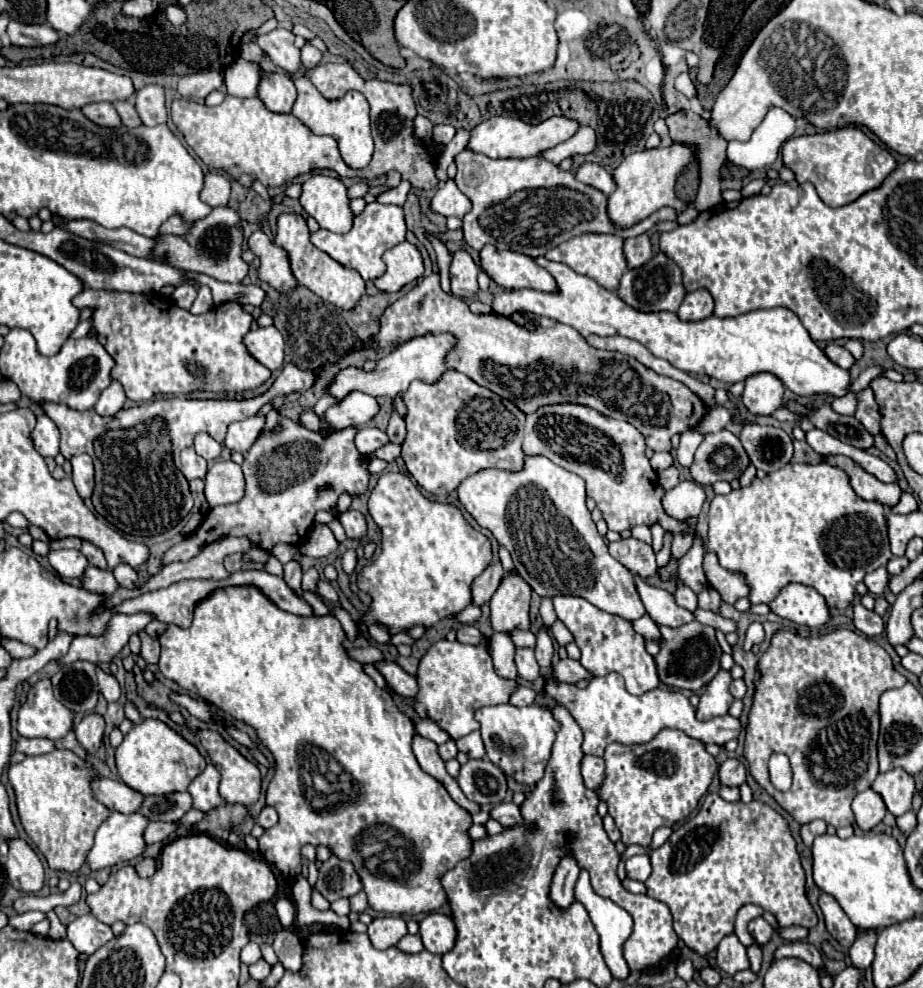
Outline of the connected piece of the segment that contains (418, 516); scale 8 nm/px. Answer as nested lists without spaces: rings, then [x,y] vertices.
[[[386,472],[386,474],[380,476],[378,484],[374,486],[374,490],[372,490],[372,494],[370,494],[368,512],[370,512],[370,516],[374,518],[374,522],[378,524],[378,528],[380,528],[380,532],[382,532],[382,552],[380,552],[380,556],[376,558],[376,562],[374,562],[374,564],[368,564],[368,566],[362,570],[362,574],[358,576],[358,586],[360,586],[364,592],[368,592],[368,594],[372,596],[370,612],[364,614],[364,618],[362,618],[366,624],[368,624],[368,622],[372,622],[372,624],[374,624],[374,622],[382,622],[382,624],[390,626],[390,632],[402,632],[402,630],[408,628],[408,626],[434,626],[434,624],[438,624],[440,620],[450,618],[450,616],[454,616],[456,612],[464,610],[464,608],[472,602],[470,584],[472,584],[472,580],[474,580],[476,576],[480,576],[482,570],[492,562],[492,548],[490,548],[490,540],[468,524],[468,520],[464,518],[464,514],[462,514],[460,508],[456,508],[456,506],[452,506],[452,504],[442,504],[442,502],[432,502],[432,500],[428,500],[428,498],[418,490],[418,486],[410,480],[410,476],[406,476],[406,474]]]

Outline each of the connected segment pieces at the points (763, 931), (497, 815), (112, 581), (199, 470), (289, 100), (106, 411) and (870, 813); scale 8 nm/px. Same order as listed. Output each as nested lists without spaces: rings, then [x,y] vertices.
[[[754,918],[750,924],[748,924],[748,932],[754,936],[754,940],[756,940],[756,944],[762,948],[762,946],[766,946],[770,940],[772,940],[772,936],[774,936],[774,928],[764,920],[764,918]]]
[[[502,802],[498,806],[494,806],[490,810],[490,818],[500,822],[502,826],[514,826],[514,824],[520,824],[522,818],[520,818],[520,808],[512,802]]]
[[[88,566],[82,576],[82,588],[98,592],[98,594],[112,594],[112,590],[118,590],[118,582],[112,572],[100,570],[96,566]]]
[[[184,448],[180,452],[180,470],[186,476],[186,480],[204,478],[206,470],[208,470],[206,466],[208,466],[208,462],[202,456],[198,456],[192,448]]]
[[[262,70],[258,84],[258,98],[272,112],[290,112],[296,100],[296,88],[288,74]]]
[[[112,380],[112,384],[100,394],[94,410],[100,414],[100,416],[114,416],[126,402],[126,396],[124,396],[124,390],[122,390],[122,384]]]
[[[870,788],[856,794],[856,798],[852,802],[852,810],[856,816],[856,824],[866,832],[872,830],[876,824],[880,824],[886,814],[886,806],[884,806],[882,798]]]

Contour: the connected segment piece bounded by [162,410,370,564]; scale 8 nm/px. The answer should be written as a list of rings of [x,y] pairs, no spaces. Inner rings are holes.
[[[276,410],[266,414],[266,428],[264,434],[256,440],[256,444],[246,452],[246,460],[242,464],[244,470],[244,478],[246,478],[246,494],[240,502],[230,504],[230,506],[218,506],[212,508],[208,512],[208,516],[204,518],[204,522],[200,524],[200,528],[188,536],[184,542],[176,544],[174,548],[170,548],[162,562],[170,564],[176,560],[190,560],[192,556],[196,556],[206,544],[212,544],[216,540],[222,540],[226,536],[248,536],[252,540],[254,546],[266,548],[270,550],[276,542],[286,542],[286,544],[300,544],[302,538],[308,534],[308,528],[314,522],[314,514],[318,510],[332,510],[336,506],[336,500],[340,494],[348,492],[350,496],[362,496],[368,488],[368,470],[366,464],[362,462],[362,454],[356,450],[354,446],[354,434],[356,428],[344,428],[344,430],[336,430],[332,434],[328,434],[328,438],[322,438],[316,432],[310,432],[302,426],[296,426],[294,422],[282,418]],[[280,424],[280,432],[278,434],[270,434],[276,426]],[[322,484],[330,484],[330,490],[318,492],[318,488]]]

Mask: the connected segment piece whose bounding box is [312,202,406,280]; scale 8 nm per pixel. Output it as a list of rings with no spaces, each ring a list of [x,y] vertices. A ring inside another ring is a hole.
[[[378,202],[366,204],[364,212],[354,216],[352,230],[346,232],[346,234],[334,234],[334,232],[322,230],[322,228],[316,234],[312,234],[312,244],[316,248],[324,250],[338,264],[356,270],[364,280],[380,278],[380,274],[384,274],[384,270],[386,270],[382,254],[388,248],[392,248],[392,246],[396,246],[404,240],[406,240],[404,210],[400,206],[394,206],[394,204],[378,204]]]

